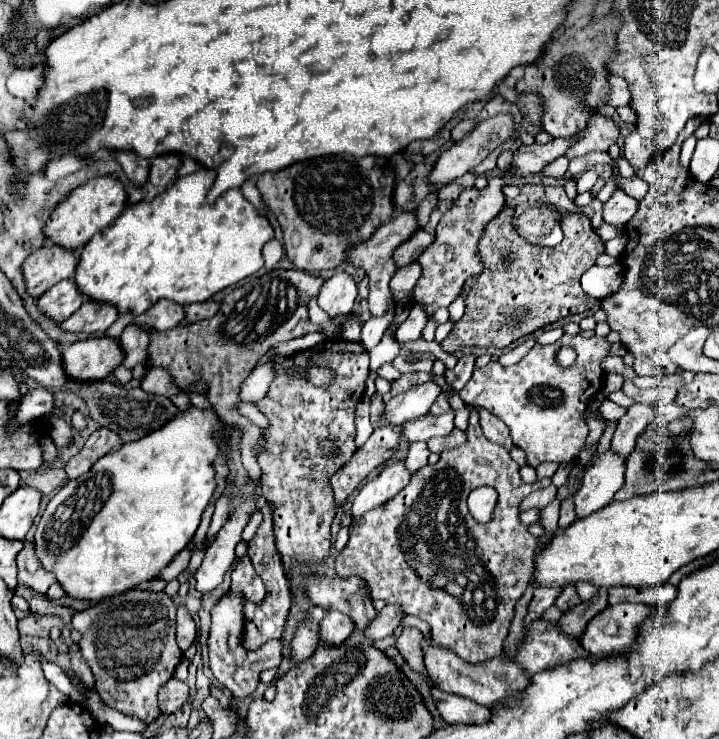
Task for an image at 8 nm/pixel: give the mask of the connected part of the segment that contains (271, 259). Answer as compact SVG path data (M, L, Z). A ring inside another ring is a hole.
M277 240L269 242L269 244L263 248L263 256L265 256L265 268L267 268L267 270L273 270L273 268L275 268L275 264L281 260L281 254L283 254L281 242L277 242Z

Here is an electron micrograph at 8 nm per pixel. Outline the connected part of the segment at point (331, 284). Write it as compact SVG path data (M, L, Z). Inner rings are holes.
M337 272L331 278L327 278L317 296L319 306L329 316L349 314L353 310L355 298L357 298L357 286L353 276L349 276L347 272Z

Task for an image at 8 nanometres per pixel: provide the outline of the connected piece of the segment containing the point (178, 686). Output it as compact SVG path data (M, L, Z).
M171 678L159 692L159 708L163 714L177 712L189 700L189 686L183 686L181 680Z

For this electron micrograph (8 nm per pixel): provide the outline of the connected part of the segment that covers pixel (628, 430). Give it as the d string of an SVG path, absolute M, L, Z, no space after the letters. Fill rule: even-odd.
M633 404L627 414L617 422L617 430L611 440L611 450L619 454L621 458L627 458L629 452L635 448L635 438L647 428L647 424L653 420L655 412L653 406L647 404Z

